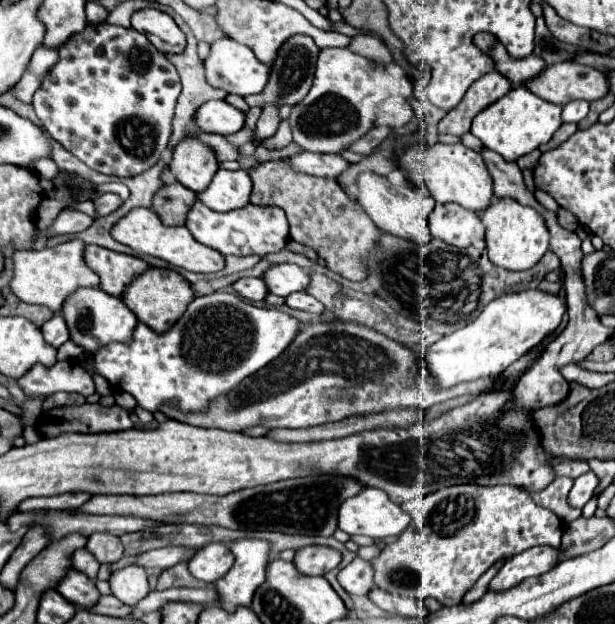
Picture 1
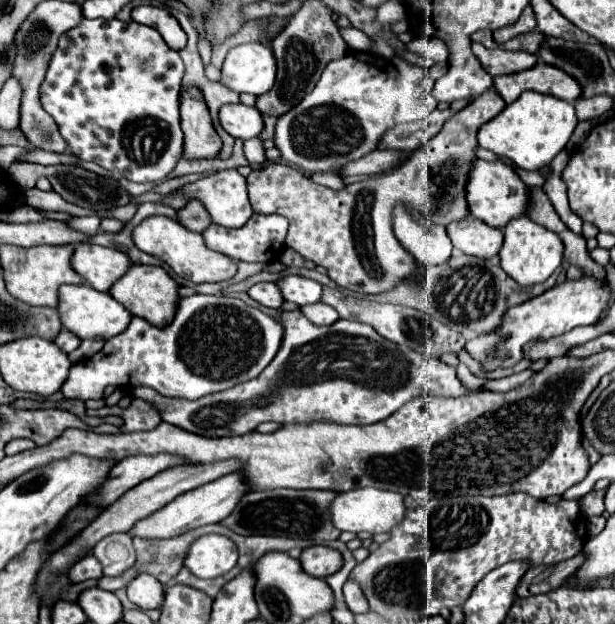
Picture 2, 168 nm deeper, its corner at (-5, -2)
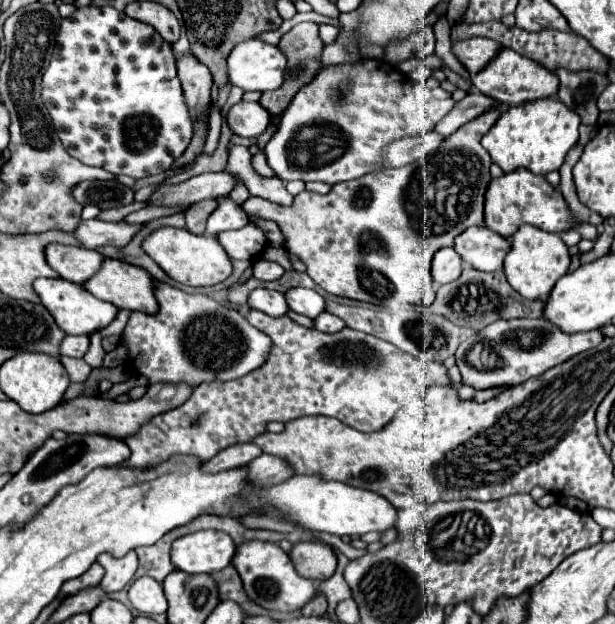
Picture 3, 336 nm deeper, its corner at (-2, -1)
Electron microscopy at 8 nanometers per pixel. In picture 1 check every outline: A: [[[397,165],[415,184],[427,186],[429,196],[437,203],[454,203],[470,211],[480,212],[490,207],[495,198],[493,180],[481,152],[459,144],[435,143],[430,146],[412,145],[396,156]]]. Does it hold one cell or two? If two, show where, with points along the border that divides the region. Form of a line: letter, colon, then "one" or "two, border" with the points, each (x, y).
A: one

